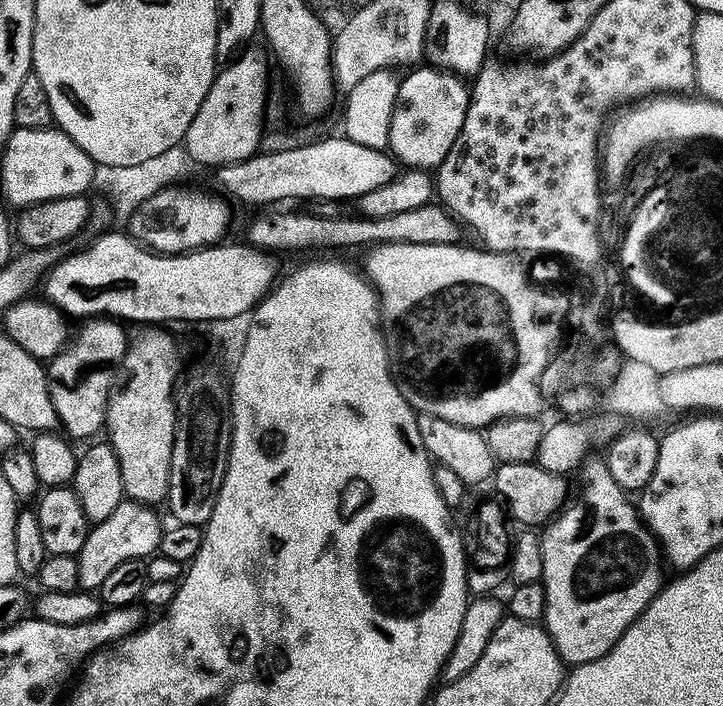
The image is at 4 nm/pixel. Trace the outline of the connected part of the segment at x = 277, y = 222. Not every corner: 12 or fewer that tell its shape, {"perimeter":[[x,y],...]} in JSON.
{"perimeter":[[439,202],[386,218],[264,210],[254,248],[459,244]]}

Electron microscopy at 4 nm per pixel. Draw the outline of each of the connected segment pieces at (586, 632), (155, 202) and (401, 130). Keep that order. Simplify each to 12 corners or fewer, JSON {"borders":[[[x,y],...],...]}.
{"borders":[[[608,465],[540,536],[542,627],[602,658],[666,584]],[[160,188],[126,220],[161,254],[223,241],[232,212],[212,192]],[[435,66],[399,81],[387,147],[408,170],[439,168],[471,96]]]}

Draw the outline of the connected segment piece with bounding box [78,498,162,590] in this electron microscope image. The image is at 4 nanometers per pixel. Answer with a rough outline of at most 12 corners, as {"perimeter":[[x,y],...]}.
{"perimeter":[[125,498],[89,531],[81,589],[159,549],[155,507]]}

